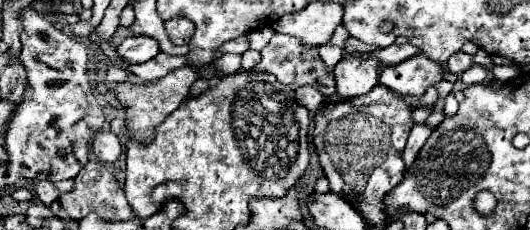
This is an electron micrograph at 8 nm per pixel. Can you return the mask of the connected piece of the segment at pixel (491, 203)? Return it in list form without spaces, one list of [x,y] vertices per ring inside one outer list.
[[[483,190],[483,192],[477,192],[477,196],[475,196],[475,210],[479,212],[479,214],[491,214],[493,212],[493,208],[497,206],[497,200],[495,200],[495,196],[489,192],[489,190]]]

